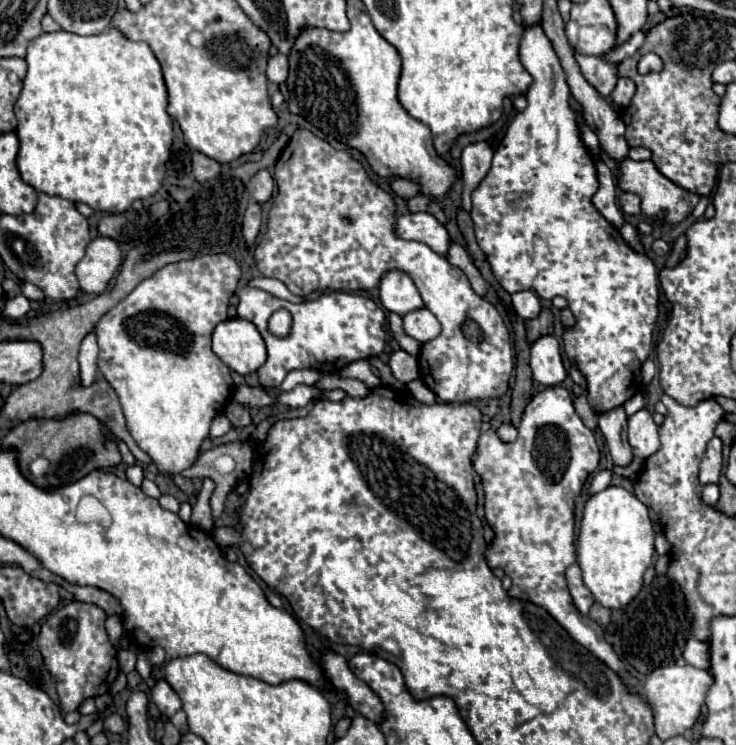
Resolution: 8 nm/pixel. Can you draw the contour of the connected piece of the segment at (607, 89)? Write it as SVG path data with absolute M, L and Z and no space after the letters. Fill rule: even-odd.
M576 55L576 61L580 63L580 69L590 85L598 89L600 95L608 97L618 81L618 63L610 63L604 57L586 57Z

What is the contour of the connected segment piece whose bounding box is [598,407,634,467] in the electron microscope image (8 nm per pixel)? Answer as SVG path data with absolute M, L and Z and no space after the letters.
M616 407L608 413L602 413L598 427L606 437L614 465L620 465L620 467L630 465L634 457L632 457L632 449L630 449L628 437L626 437L626 413L624 413L624 409Z

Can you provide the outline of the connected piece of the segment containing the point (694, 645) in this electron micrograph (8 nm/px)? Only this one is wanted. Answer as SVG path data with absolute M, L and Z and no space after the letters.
M690 639L690 641L686 643L684 659L686 659L692 667L710 669L710 651L708 651L708 645L702 643L702 641L698 641L698 639Z

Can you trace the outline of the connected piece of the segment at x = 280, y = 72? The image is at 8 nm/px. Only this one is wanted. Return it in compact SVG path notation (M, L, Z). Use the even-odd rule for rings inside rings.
M282 53L270 57L266 75L268 75L268 79L270 79L272 83L284 83L286 77L288 77L288 57L282 55Z

